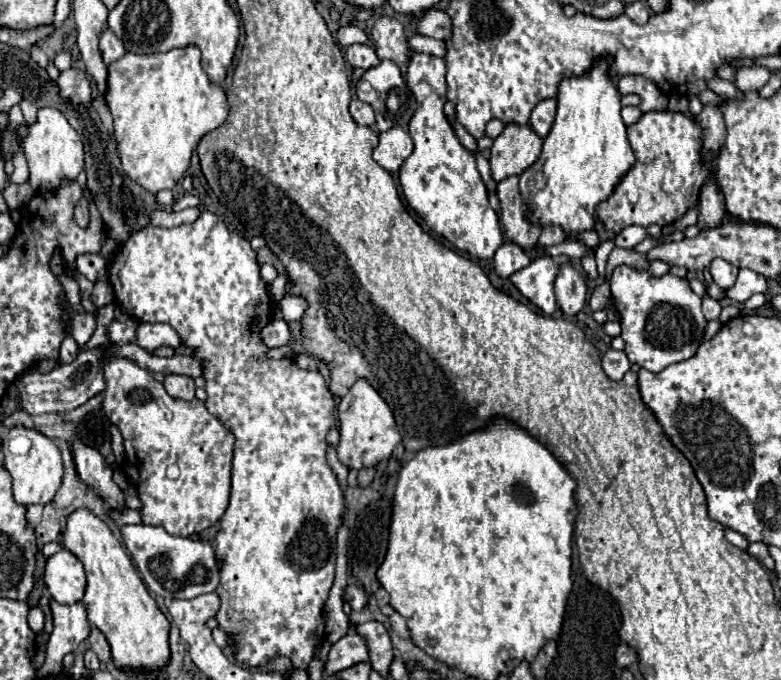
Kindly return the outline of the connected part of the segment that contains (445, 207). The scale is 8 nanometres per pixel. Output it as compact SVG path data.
M412 53L406 83L410 91L416 97L416 111L408 123L408 131L414 141L414 151L412 155L404 161L400 167L400 185L404 191L404 197L408 205L420 215L420 219L438 235L446 237L452 241L460 251L468 251L472 257L478 259L492 259L496 249L504 243L502 239L502 229L498 223L496 211L488 203L488 189L476 169L476 157L472 151L468 151L458 137L454 135L452 125L448 123L446 115L442 113L442 107L446 103L446 65L444 59L434 57L434 55L424 55L424 53Z

